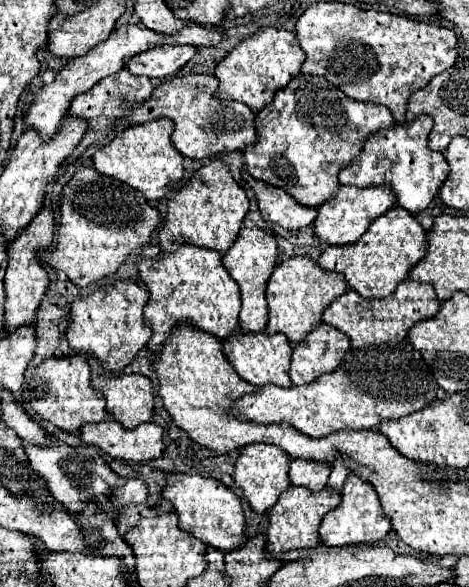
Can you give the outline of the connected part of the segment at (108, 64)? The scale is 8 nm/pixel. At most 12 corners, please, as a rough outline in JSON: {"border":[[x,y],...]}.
{"border":[[190,23],[174,35],[122,25],[44,85],[26,123],[46,139],[72,99],[130,57],[162,45],[214,47],[224,31]]}

